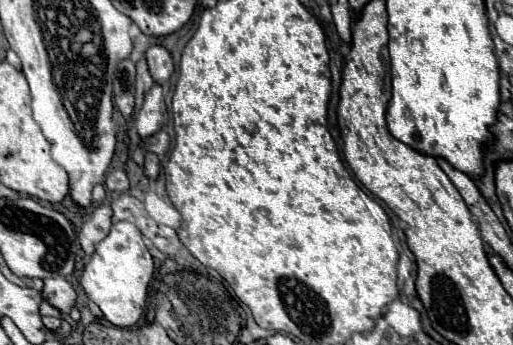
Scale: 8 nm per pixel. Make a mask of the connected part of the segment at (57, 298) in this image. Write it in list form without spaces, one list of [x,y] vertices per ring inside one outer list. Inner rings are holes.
[[[44,279],[42,299],[56,307],[60,313],[70,313],[76,303],[76,291],[66,279]]]

